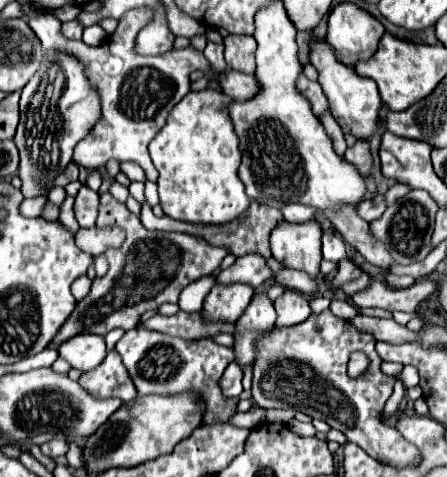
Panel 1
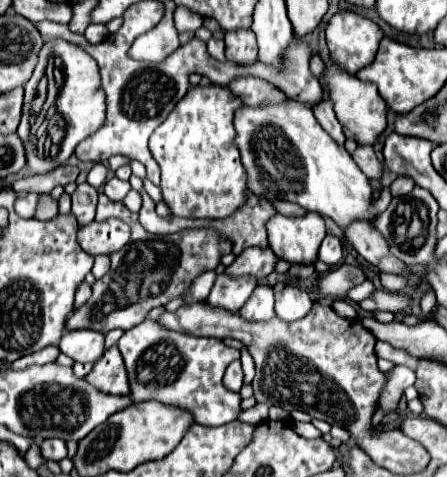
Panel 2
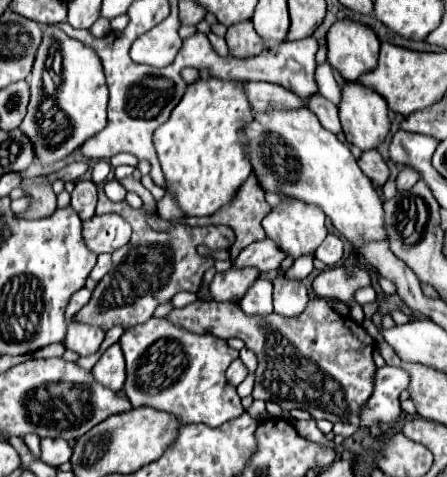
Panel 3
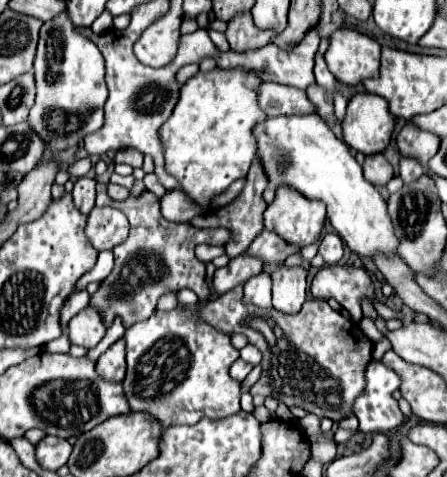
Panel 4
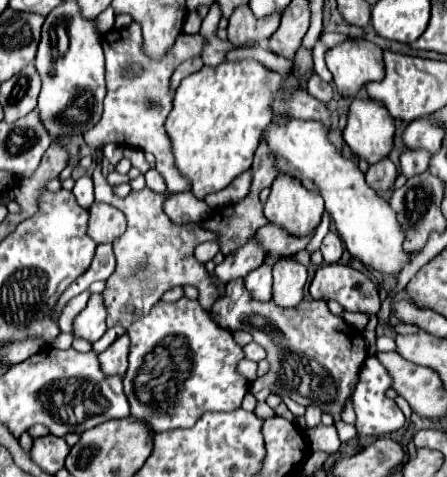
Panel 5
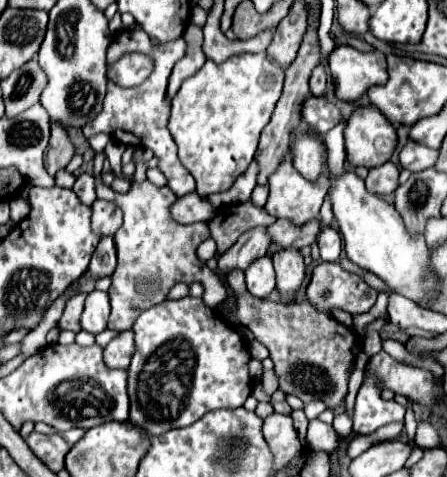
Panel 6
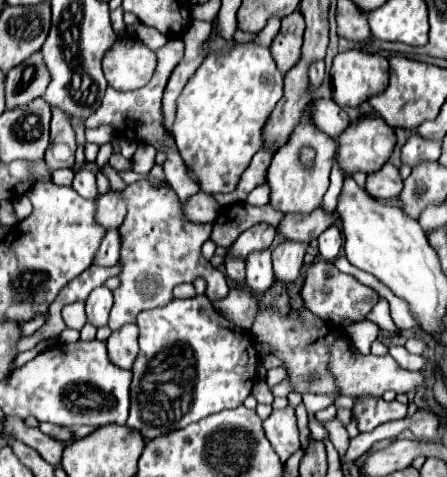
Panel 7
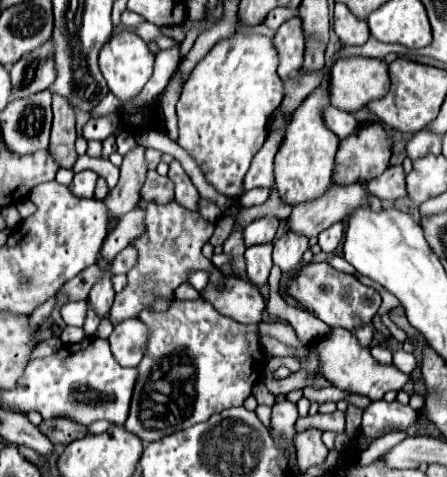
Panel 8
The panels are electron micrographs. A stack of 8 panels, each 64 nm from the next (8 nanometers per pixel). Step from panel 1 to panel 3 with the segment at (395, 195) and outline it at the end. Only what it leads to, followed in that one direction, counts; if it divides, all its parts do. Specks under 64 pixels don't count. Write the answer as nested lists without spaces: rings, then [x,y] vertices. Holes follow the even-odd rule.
[[[404,166],[404,168],[400,170],[398,178],[396,178],[398,192],[404,192],[404,190],[412,188],[412,186],[414,186],[418,180],[420,180],[420,174],[418,174],[418,170],[414,170],[414,168],[410,168],[410,166]]]

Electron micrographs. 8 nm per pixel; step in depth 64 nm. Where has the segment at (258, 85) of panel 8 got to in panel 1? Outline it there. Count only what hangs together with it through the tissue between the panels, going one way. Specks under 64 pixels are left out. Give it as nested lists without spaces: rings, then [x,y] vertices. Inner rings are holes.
[[[218,88],[188,92],[172,108],[166,124],[150,142],[150,146],[148,146],[150,156],[152,156],[156,170],[160,172],[158,192],[160,192],[160,204],[162,204],[166,216],[184,220],[184,222],[224,224],[224,222],[232,222],[234,218],[242,216],[242,212],[246,212],[250,200],[246,196],[244,184],[238,178],[240,150],[238,150],[238,140],[236,140],[232,120],[228,116],[228,104],[232,104],[232,100]]]

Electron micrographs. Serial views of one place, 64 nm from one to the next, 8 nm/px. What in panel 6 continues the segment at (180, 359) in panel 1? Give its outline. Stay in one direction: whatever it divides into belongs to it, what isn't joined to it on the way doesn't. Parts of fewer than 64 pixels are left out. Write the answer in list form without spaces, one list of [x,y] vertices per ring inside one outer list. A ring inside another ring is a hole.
[[[202,298],[166,300],[148,308],[132,326],[136,334],[136,354],[128,368],[128,396],[130,396],[130,424],[136,424],[148,436],[164,434],[172,428],[184,428],[200,420],[206,412],[220,408],[240,408],[252,392],[252,378],[248,374],[250,350],[242,334],[208,308]]]

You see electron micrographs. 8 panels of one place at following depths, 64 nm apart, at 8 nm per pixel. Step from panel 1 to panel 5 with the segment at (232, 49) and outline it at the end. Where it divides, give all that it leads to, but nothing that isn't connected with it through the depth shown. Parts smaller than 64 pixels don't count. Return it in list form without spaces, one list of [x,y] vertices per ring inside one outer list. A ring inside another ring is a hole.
[[[238,6],[230,16],[228,40],[234,46],[244,46],[248,42],[266,44],[280,24],[280,12],[274,12],[266,18],[256,18],[250,6]]]

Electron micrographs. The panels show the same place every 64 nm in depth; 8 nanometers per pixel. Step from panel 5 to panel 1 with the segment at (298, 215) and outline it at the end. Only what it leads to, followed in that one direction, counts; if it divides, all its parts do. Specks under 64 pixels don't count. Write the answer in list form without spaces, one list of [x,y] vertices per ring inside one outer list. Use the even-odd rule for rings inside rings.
[[[282,220],[270,234],[270,250],[272,256],[286,268],[304,270],[308,276],[316,278],[322,260],[320,240],[322,228],[318,220],[308,220],[302,224]]]

